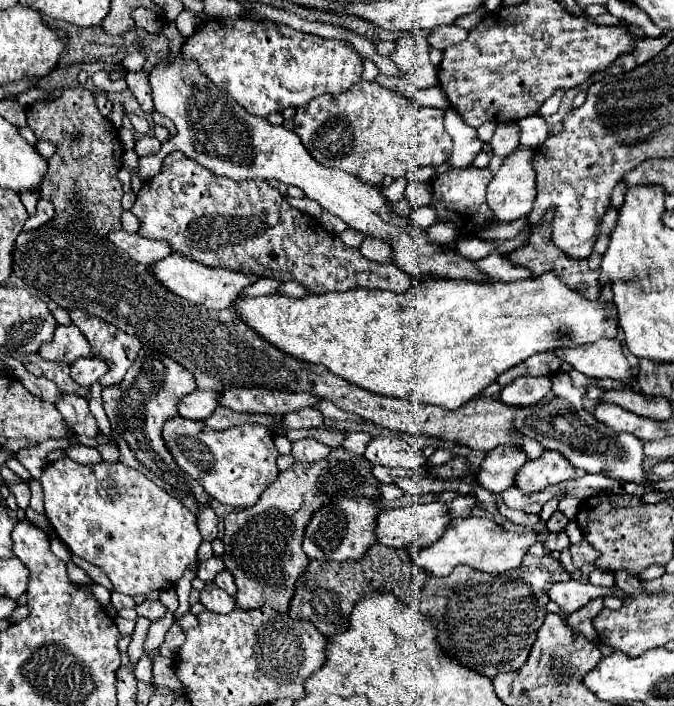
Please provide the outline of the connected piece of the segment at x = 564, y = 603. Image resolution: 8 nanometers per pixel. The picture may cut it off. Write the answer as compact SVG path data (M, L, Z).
M574 579L564 581L564 583L554 583L550 587L548 595L550 595L552 601L556 601L560 605L564 615L578 611L582 605L586 605L590 599L596 599L596 597L615 596L621 600L626 599L626 595L618 589L610 591L610 589L604 589L604 587L580 583L580 581L574 581Z

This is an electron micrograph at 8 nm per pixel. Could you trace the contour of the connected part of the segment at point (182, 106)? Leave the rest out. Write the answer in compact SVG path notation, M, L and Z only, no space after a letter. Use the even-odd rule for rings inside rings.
M178 55L172 65L166 65L166 59L160 61L150 71L150 87L156 111L172 119L178 129L172 143L162 145L164 155L182 149L190 159L196 159L216 175L226 175L230 179L278 179L286 185L296 185L306 193L306 197L318 201L324 211L338 215L348 227L370 237L390 239L394 247L394 265L408 275L426 277L428 273L434 273L444 279L486 281L472 261L456 257L452 251L442 251L440 245L426 239L424 229L416 229L410 225L410 219L394 215L386 207L378 187L366 185L356 177L348 179L348 173L316 163L294 131L288 131L282 125L270 125L266 119L250 115L232 97L228 97L226 91L208 83L196 63L186 61L182 55Z

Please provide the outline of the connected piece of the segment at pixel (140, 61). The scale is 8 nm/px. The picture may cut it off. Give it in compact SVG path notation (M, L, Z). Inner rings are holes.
M143 48L135 53L126 56L121 62L121 66L130 72L140 71L146 62L146 52Z

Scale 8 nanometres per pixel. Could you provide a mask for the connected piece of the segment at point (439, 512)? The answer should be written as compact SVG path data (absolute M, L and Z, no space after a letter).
M434 501L434 503L418 503L410 507L398 507L398 509L384 509L378 515L378 527L376 527L376 537L380 543L388 547L428 547L430 543L436 543L444 531L448 529L448 523L452 523L452 515L448 509L448 503Z

